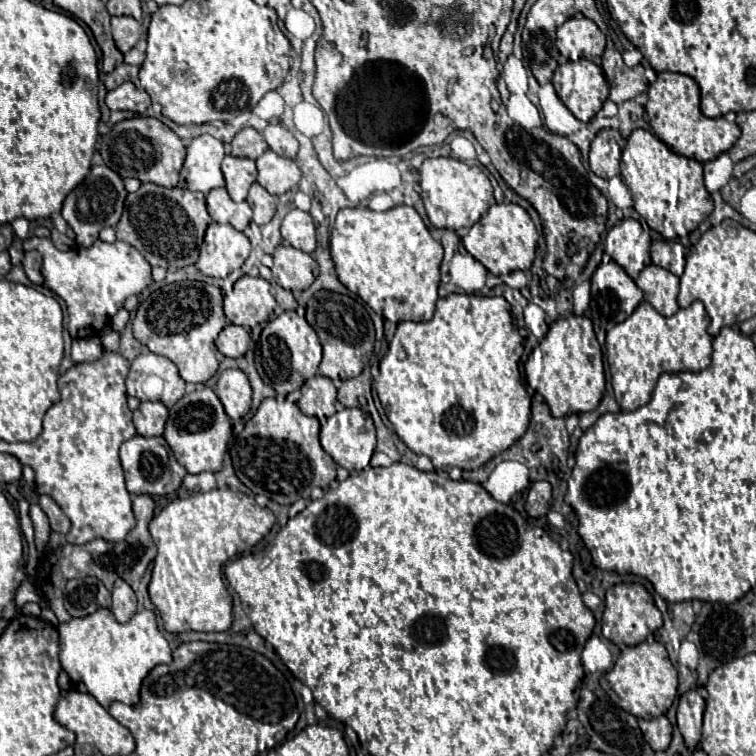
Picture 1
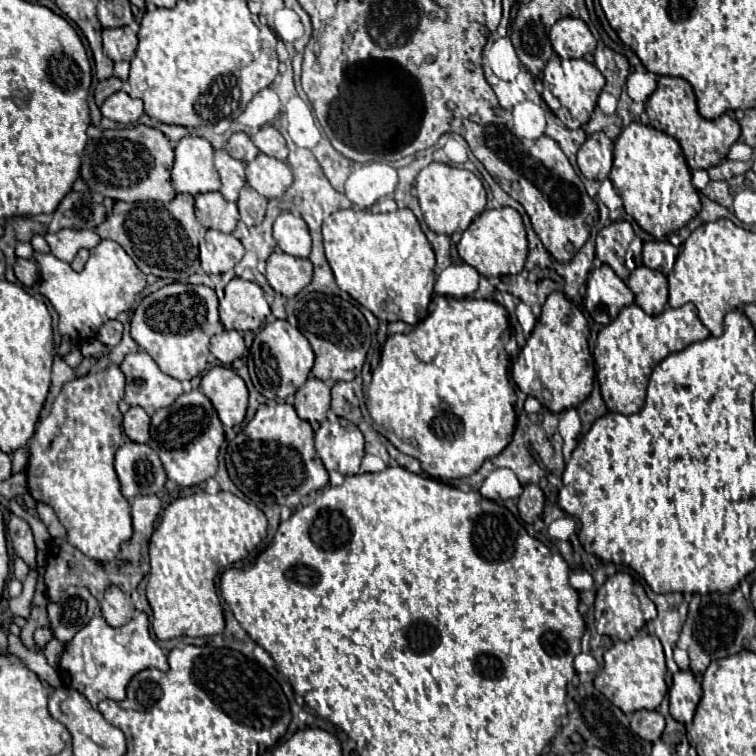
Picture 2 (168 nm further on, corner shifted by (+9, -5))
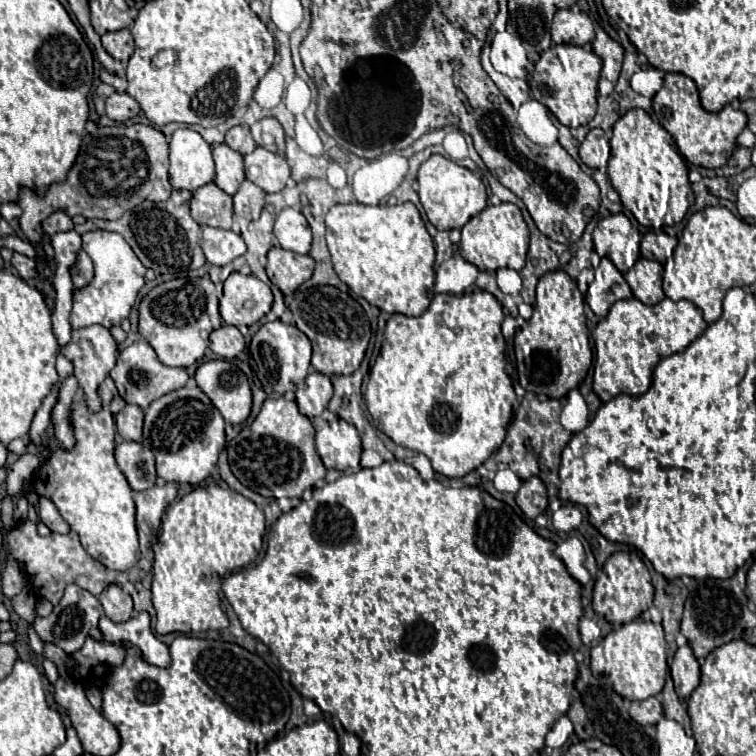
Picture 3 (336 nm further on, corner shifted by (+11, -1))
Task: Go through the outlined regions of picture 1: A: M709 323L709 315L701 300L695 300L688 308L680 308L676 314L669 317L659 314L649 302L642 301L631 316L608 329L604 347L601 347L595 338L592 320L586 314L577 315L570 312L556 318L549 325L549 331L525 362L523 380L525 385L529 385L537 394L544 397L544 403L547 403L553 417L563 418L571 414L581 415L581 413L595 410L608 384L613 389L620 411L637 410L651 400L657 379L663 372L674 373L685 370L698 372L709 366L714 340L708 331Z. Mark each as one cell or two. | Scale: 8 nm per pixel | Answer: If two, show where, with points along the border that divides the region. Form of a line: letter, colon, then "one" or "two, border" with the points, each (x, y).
A: two, border (603, 347), (601, 351), (604, 357), (608, 383)

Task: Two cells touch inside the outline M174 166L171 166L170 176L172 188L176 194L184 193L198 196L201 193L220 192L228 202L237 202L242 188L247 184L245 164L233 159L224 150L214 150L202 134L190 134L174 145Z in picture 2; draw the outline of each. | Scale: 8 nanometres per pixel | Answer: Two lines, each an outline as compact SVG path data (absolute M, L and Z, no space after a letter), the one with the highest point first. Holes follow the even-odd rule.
M190 134L174 145L174 166L170 176L176 194L198 196L219 192L220 179L214 167L215 150L202 134Z
M215 150L214 167L220 179L220 194L228 202L237 202L240 191L247 184L245 164L224 150Z

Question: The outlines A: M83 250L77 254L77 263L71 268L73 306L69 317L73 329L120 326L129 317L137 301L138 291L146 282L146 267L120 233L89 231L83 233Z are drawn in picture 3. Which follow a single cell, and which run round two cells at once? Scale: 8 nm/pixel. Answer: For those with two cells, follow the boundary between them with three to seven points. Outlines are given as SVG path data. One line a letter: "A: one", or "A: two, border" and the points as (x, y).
A: two, border (83, 249), (92, 262), (92, 279), (73, 292)

